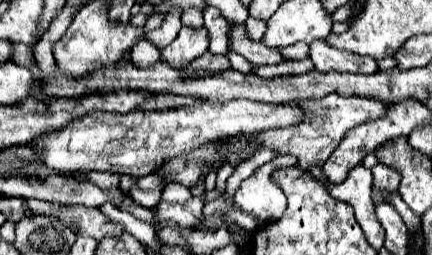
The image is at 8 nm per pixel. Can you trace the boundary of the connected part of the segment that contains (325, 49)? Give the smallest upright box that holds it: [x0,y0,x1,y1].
[310,39,378,73]

